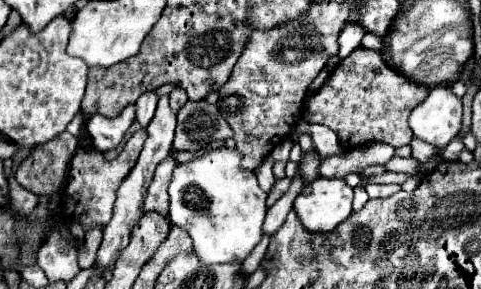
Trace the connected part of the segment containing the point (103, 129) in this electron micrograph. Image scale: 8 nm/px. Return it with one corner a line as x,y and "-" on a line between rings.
127,106
127,110
123,110
117,118
101,118
99,114
89,116
85,128
93,140
93,146
105,152
115,148
123,140
133,120
135,120
135,106

